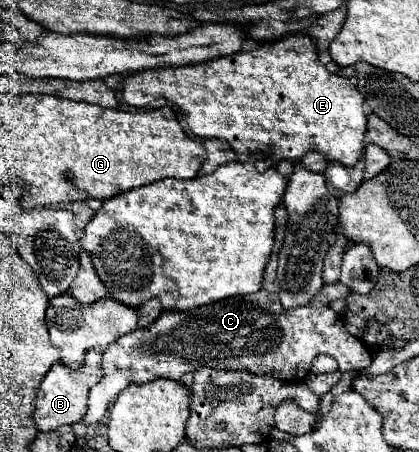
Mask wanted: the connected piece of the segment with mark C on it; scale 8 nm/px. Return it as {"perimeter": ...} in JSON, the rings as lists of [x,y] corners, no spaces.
{"perimeter":[[[282,203],[274,209],[274,219],[276,243],[264,269],[262,289],[252,295],[228,297],[192,311],[162,311],[152,325],[144,329],[140,327],[128,333],[128,337],[120,337],[108,345],[108,349],[102,353],[104,377],[90,389],[88,413],[82,417],[82,425],[100,423],[100,419],[106,415],[106,409],[130,383],[146,383],[156,377],[178,381],[186,371],[196,371],[204,365],[210,365],[212,369],[246,369],[256,375],[278,377],[280,381],[304,379],[314,357],[322,353],[332,355],[342,373],[370,367],[370,349],[362,339],[352,337],[344,327],[342,317],[328,307],[330,301],[348,297],[350,291],[344,285],[324,285],[320,295],[310,305],[292,311],[282,309],[278,299],[280,289],[276,283],[276,255],[286,231],[286,209]]]}

